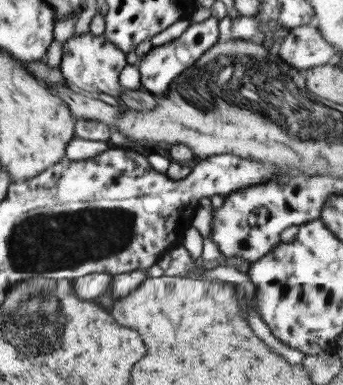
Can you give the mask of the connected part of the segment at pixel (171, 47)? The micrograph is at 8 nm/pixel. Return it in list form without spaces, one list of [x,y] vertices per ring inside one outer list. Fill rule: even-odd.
[[[210,16],[199,23],[191,23],[177,38],[162,44],[161,46],[154,46],[147,52],[137,64],[139,72],[139,82],[141,89],[145,93],[152,93],[156,97],[167,92],[169,83],[185,71],[187,67],[193,65],[197,58],[200,58],[213,44],[217,43],[220,39],[217,32],[217,18]]]

